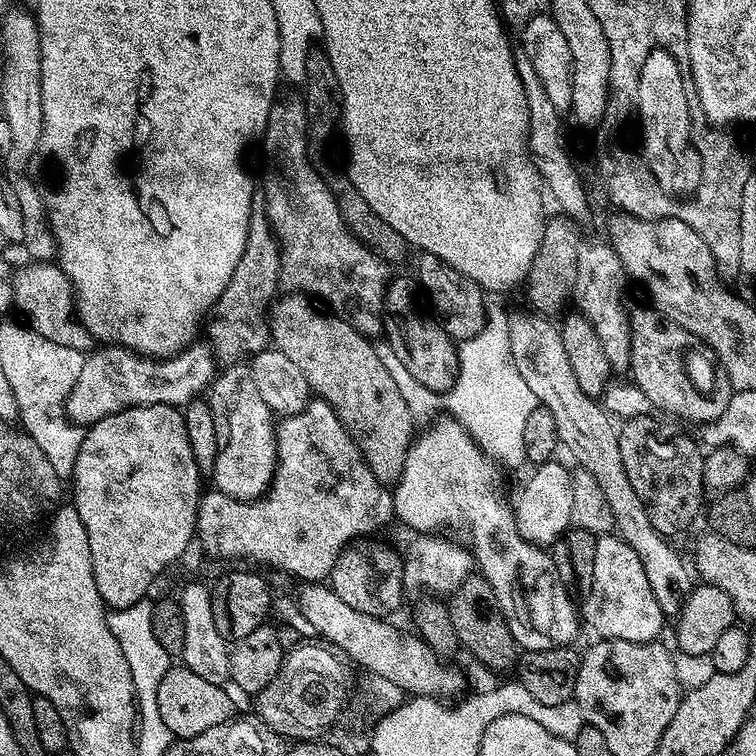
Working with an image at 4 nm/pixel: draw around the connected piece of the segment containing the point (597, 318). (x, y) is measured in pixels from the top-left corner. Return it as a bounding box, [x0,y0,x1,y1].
[572,239,631,373]

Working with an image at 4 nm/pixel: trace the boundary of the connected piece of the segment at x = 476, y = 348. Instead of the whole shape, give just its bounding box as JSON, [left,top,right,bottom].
[443,307,538,464]

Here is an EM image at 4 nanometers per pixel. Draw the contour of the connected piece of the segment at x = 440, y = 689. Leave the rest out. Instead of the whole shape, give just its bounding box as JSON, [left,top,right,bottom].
[300,582,465,698]

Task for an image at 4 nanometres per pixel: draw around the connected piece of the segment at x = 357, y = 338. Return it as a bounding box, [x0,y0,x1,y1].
[270,294,414,482]

